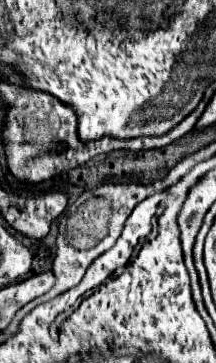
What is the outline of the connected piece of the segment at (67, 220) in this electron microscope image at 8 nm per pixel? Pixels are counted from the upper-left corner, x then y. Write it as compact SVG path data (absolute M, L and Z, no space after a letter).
M171 170L169 174L159 180L159 182L151 182L151 184L137 184L137 182L109 182L109 184L101 184L97 190L87 190L83 192L73 204L67 206L67 210L61 216L59 222L59 236L57 236L57 256L53 260L53 274L57 278L57 284L43 296L31 300L27 306L23 306L23 310L33 310L39 304L45 304L57 296L61 296L63 292L71 290L73 286L77 286L85 274L85 270L89 268L89 264L99 258L103 252L107 252L117 238L123 232L123 224L129 218L131 210L145 200L149 194L155 194L163 188L171 186Z

